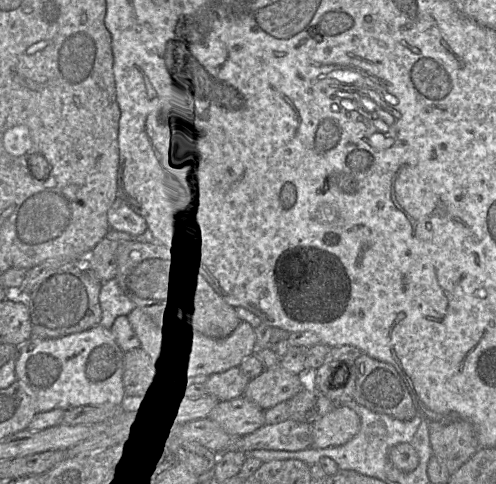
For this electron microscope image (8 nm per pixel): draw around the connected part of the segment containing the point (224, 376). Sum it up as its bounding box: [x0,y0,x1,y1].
[204,367,249,401]

